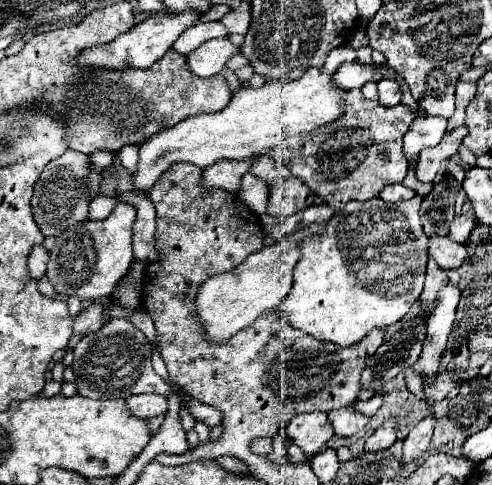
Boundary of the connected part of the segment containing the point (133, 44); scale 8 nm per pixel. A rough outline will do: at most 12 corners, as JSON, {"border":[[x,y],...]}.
{"border":[[204,12],[152,14],[78,64],[148,68]]}

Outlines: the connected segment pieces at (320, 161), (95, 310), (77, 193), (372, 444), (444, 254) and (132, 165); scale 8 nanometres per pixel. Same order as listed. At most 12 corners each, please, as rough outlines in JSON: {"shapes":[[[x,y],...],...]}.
{"shapes":[[[346,96],[346,112],[270,150],[336,210],[408,172],[418,114]],[[94,302],[74,318],[68,342],[72,350],[80,338],[102,328],[102,304]],[[88,156],[46,164],[32,196],[44,236],[86,220]],[[386,420],[368,440],[366,452],[380,452],[396,442],[394,420]],[[430,238],[430,254],[444,270],[468,258],[464,244]],[[126,145],[118,154],[123,166],[133,174],[139,146]]]}

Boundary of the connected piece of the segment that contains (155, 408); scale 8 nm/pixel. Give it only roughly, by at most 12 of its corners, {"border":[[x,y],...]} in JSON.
{"border":[[138,394],[126,400],[138,418],[164,416],[168,400],[160,394]]}

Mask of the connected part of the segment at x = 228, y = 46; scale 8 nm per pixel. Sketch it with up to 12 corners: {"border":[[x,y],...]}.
{"border":[[228,38],[204,42],[186,56],[202,78],[220,74],[238,54]]}

